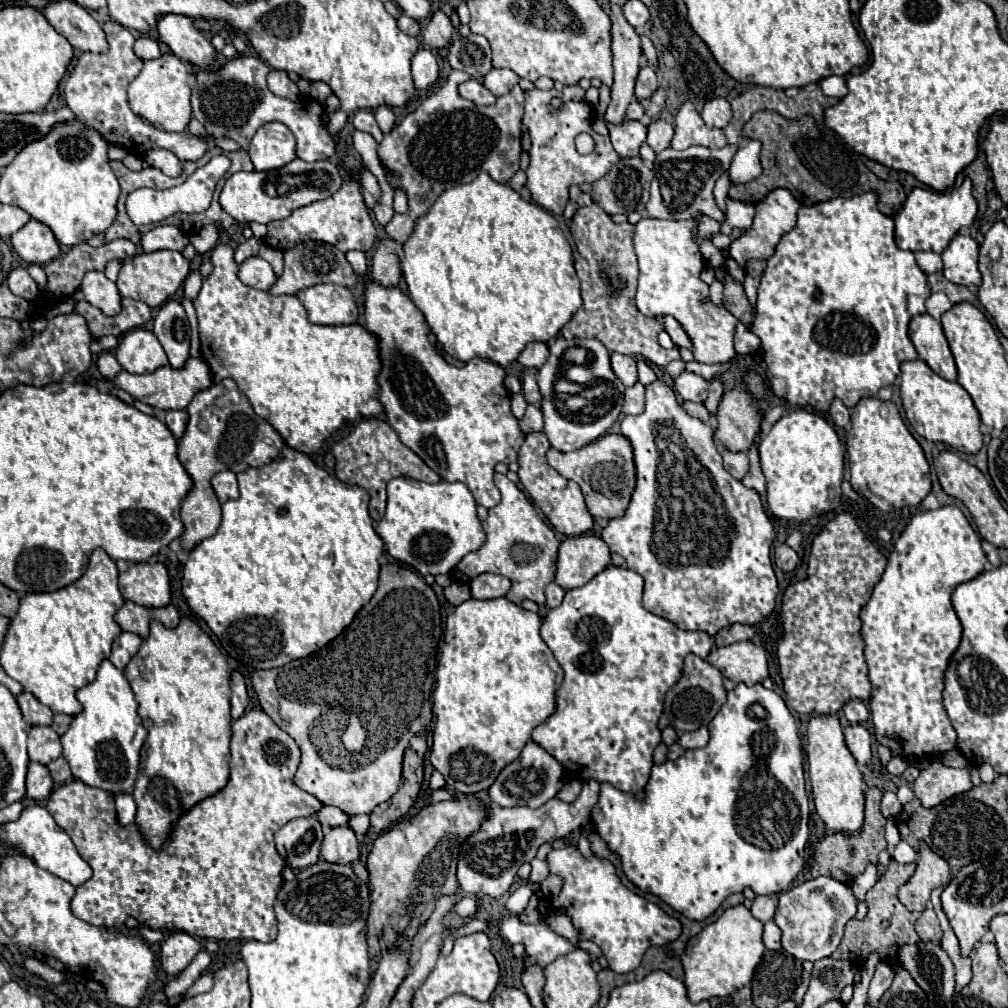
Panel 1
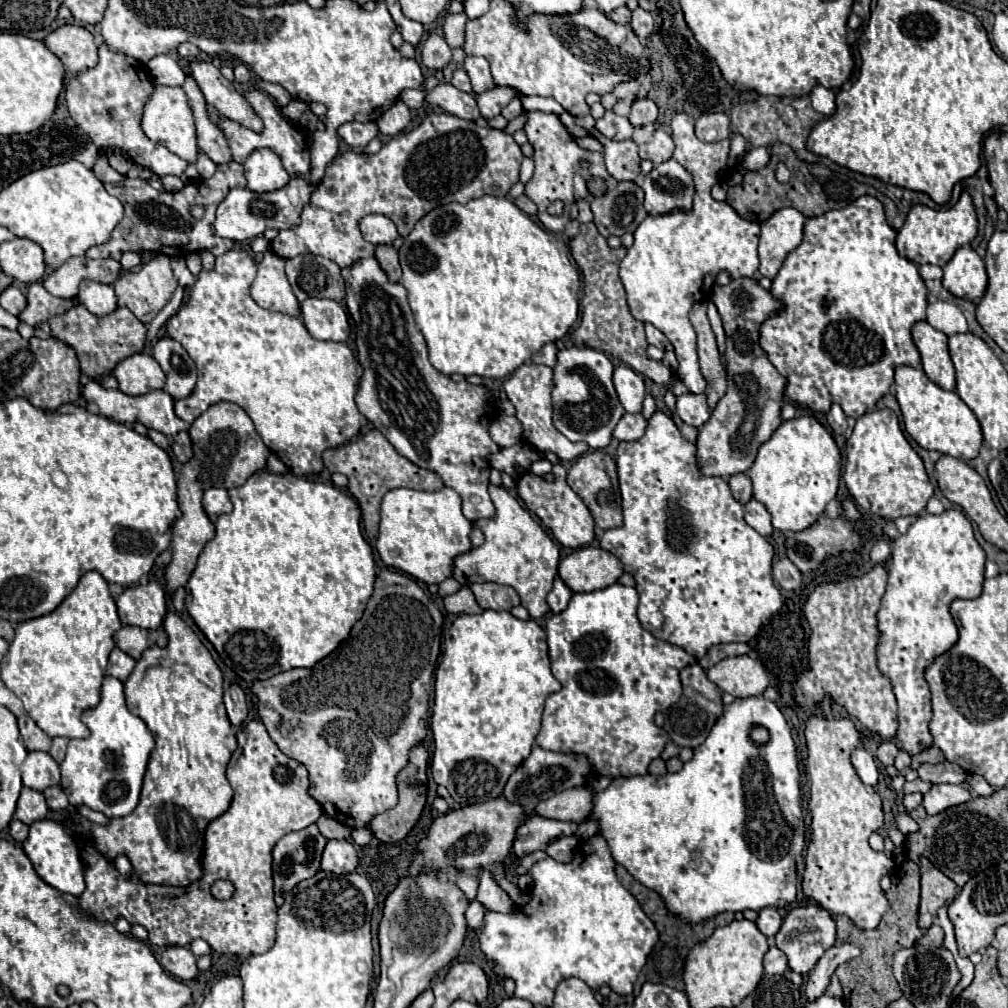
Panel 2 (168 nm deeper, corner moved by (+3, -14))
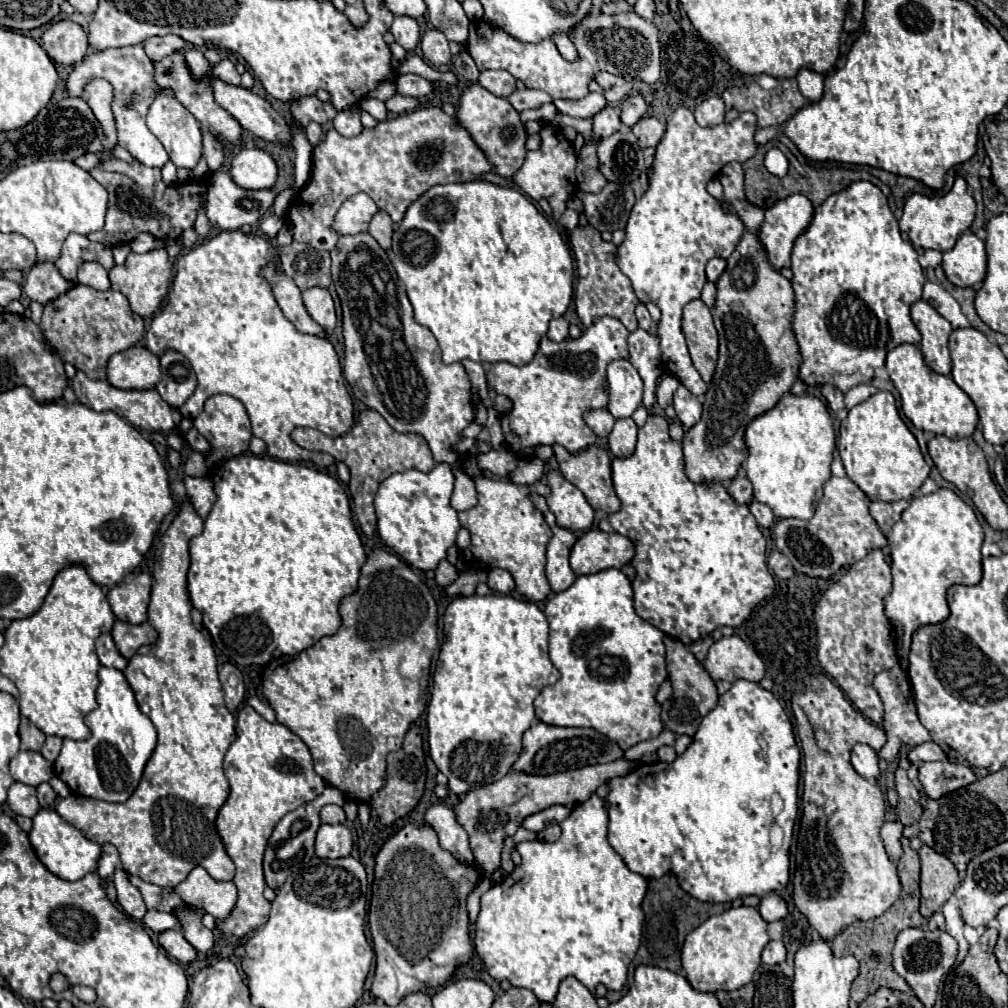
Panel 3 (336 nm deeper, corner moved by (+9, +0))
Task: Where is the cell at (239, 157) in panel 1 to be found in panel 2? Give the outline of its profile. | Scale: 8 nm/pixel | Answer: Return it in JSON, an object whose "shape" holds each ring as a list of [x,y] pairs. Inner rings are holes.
{"shape":[[[228,162],[226,166],[218,166],[216,174],[206,180],[206,184],[188,184],[180,192],[160,192],[154,188],[126,188],[126,186],[114,186],[106,184],[106,190],[116,196],[124,204],[124,218],[114,228],[110,240],[100,246],[92,246],[86,256],[88,258],[112,258],[120,260],[124,252],[158,252],[166,254],[170,258],[180,258],[188,252],[198,250],[210,250],[214,256],[220,256],[228,252],[234,242],[218,238],[214,234],[214,212],[216,206],[224,200],[224,196],[232,188],[246,188],[244,178],[244,166],[238,162]],[[192,204],[202,204],[206,214],[198,220],[188,214]]]}

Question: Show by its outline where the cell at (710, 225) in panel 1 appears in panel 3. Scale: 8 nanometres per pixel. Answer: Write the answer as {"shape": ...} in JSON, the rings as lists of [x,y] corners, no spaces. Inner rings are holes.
{"shape":[[[676,108],[668,118],[664,138],[656,146],[650,186],[634,204],[626,224],[626,238],[616,252],[616,264],[630,278],[638,300],[642,304],[654,302],[662,312],[656,336],[660,340],[664,366],[698,398],[706,394],[706,384],[686,348],[682,308],[690,300],[700,298],[702,286],[706,284],[704,268],[708,260],[716,256],[728,260],[746,230],[732,208],[724,210],[720,200],[708,194],[706,184],[724,164],[732,160],[746,162],[754,156],[754,132],[756,116],[752,112],[740,114],[732,124],[722,122],[712,128],[702,128],[696,124],[692,110]]]}

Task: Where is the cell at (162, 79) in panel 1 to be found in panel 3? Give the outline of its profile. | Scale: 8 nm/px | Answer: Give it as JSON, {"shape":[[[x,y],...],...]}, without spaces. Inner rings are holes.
{"shape":[[[168,88],[160,90],[154,98],[154,102],[150,104],[148,110],[148,128],[150,132],[162,142],[162,146],[166,148],[166,152],[170,154],[170,160],[178,166],[178,168],[188,168],[192,170],[200,156],[202,156],[202,134],[200,134],[200,124],[198,120],[176,100],[176,96],[172,96],[172,92],[168,92]]]}

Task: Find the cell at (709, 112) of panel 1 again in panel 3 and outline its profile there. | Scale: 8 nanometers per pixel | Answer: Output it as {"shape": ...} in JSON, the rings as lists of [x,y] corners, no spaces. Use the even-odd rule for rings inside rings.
{"shape":[[[708,98],[694,108],[694,118],[700,126],[716,126],[724,122],[724,102],[722,98]]]}

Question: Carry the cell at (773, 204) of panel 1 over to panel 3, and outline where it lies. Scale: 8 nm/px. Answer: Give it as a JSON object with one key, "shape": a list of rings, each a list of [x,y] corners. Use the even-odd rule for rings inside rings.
{"shape":[[[792,194],[778,200],[764,212],[764,222],[758,228],[758,240],[774,268],[790,266],[792,244],[796,236],[808,228],[812,214],[814,208],[802,194]]]}

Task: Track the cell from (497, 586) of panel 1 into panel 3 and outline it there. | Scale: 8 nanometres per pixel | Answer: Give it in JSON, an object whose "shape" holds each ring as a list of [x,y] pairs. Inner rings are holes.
{"shape":[[[492,568],[486,572],[488,574],[488,588],[494,590],[494,592],[502,592],[502,594],[508,594],[514,590],[514,580],[512,580],[512,574],[508,570],[500,570],[500,568]]]}

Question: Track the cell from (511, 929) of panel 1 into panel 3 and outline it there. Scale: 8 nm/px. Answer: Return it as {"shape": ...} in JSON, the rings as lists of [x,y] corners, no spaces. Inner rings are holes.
{"shape":[[[592,794],[584,804],[576,806],[570,816],[560,824],[562,828],[562,836],[558,842],[522,842],[518,844],[518,852],[522,856],[522,864],[516,866],[504,882],[492,886],[480,900],[480,914],[476,920],[476,932],[474,932],[474,948],[478,952],[478,956],[484,960],[488,974],[494,980],[510,980],[512,986],[520,986],[520,988],[528,988],[536,994],[536,998],[540,1002],[554,1002],[556,998],[556,990],[560,980],[564,980],[566,976],[576,976],[590,992],[594,992],[596,984],[604,984],[608,990],[622,990],[622,986],[626,984],[626,970],[628,964],[634,960],[636,950],[640,946],[640,938],[642,938],[642,924],[644,924],[644,912],[642,912],[642,898],[646,894],[646,878],[640,874],[634,874],[626,868],[626,864],[622,862],[622,858],[614,852],[614,848],[608,844],[606,840],[606,832],[608,832],[608,812],[602,806],[602,800]]]}

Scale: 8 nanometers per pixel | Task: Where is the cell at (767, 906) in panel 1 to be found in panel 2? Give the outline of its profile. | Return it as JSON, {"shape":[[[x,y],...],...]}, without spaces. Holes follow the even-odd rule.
{"shape":[[[764,908],[764,910],[758,912],[756,926],[760,928],[760,932],[764,936],[776,936],[780,926],[782,926],[782,916],[778,914],[776,908]]]}

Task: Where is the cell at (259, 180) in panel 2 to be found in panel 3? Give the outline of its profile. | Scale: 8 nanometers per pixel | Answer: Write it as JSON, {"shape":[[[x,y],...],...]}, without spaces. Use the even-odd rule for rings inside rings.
{"shape":[[[242,148],[230,168],[232,180],[246,190],[272,188],[278,178],[278,168],[274,158],[262,148]]]}

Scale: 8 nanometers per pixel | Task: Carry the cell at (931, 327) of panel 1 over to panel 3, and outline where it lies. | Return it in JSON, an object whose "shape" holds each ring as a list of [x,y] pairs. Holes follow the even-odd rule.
{"shape":[[[918,300],[910,308],[912,322],[916,324],[918,332],[922,334],[920,350],[924,354],[924,362],[938,374],[950,376],[950,352],[948,352],[948,336],[952,326],[946,318],[942,318],[932,304]]]}

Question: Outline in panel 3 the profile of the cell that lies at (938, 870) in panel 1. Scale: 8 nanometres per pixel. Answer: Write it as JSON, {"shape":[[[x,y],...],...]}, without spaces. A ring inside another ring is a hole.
{"shape":[[[922,846],[918,854],[922,862],[920,914],[928,918],[948,900],[948,896],[952,896],[954,888],[960,884],[960,878],[954,864],[946,856],[936,854],[928,846]]]}

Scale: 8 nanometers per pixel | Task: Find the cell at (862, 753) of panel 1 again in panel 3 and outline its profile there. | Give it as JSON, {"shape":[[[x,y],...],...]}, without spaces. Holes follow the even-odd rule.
{"shape":[[[856,744],[852,748],[852,766],[864,778],[876,778],[880,774],[878,754],[868,744]]]}

